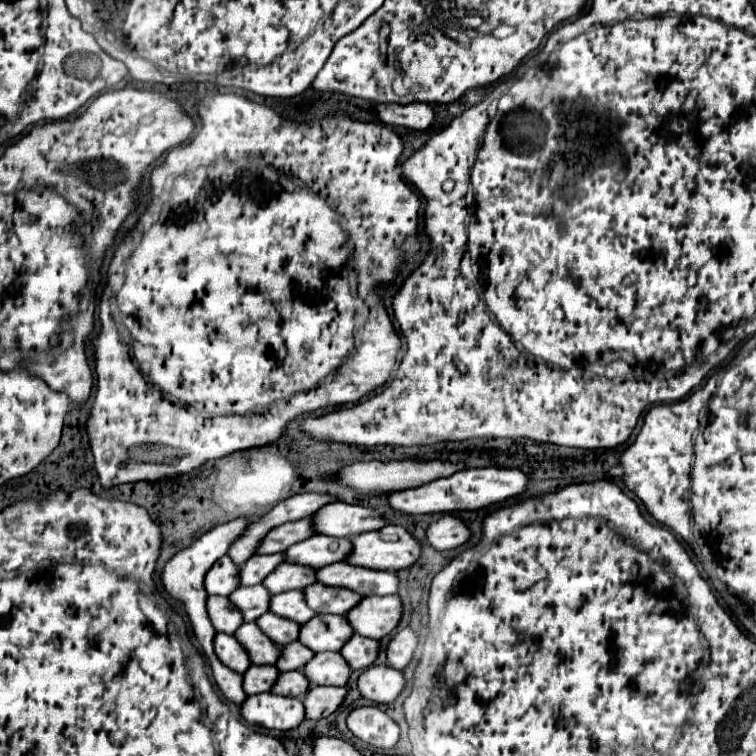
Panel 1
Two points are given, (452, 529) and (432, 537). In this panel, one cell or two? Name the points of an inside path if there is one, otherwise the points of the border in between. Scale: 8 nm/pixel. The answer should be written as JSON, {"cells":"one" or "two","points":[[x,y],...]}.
{"cells":"one","points":[[445,531]]}

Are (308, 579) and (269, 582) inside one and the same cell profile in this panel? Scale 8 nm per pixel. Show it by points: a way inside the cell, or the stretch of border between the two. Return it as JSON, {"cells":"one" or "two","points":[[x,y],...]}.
{"cells":"one","points":[[288,585]]}

